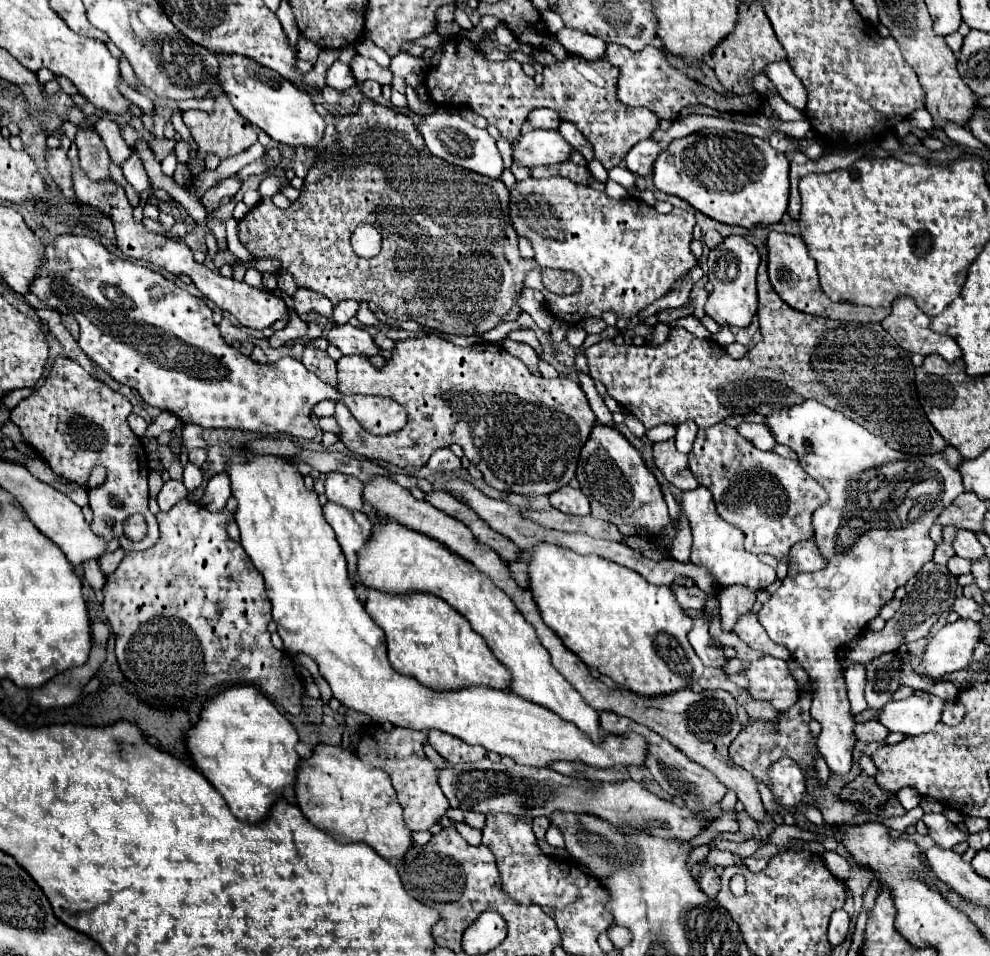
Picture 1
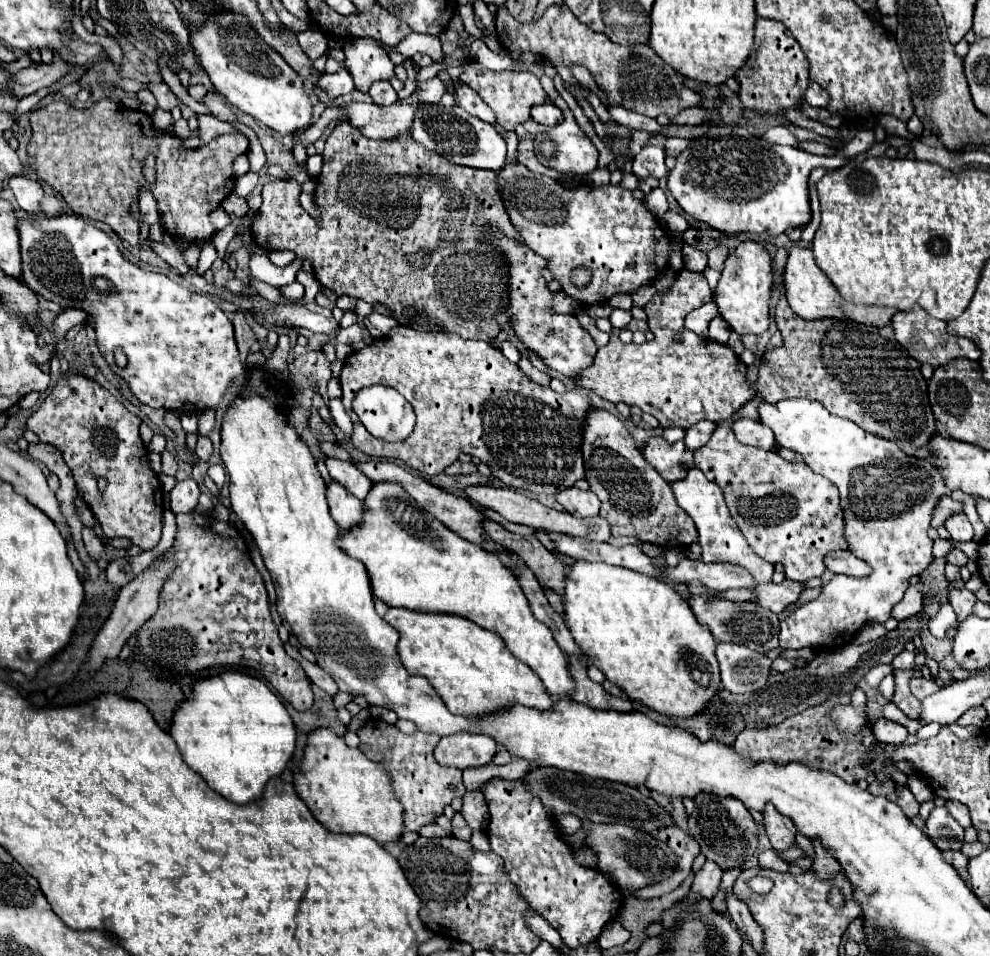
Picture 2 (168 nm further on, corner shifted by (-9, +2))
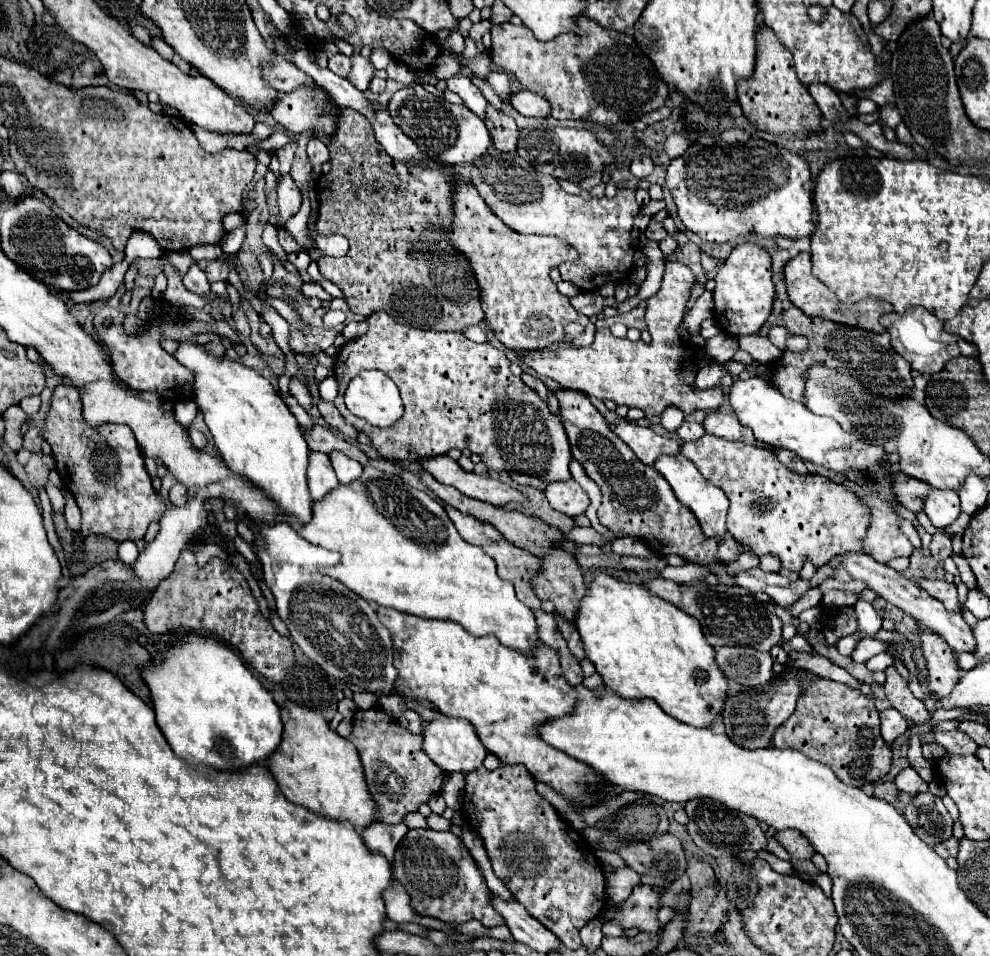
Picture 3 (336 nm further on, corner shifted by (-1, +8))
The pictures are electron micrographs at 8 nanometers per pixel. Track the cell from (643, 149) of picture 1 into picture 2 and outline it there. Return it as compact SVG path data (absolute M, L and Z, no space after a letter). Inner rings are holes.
M646 144L632 160L632 172L642 180L642 178L662 178L666 176L666 164L664 164L664 158L666 158L666 150L662 146L652 146L652 144Z

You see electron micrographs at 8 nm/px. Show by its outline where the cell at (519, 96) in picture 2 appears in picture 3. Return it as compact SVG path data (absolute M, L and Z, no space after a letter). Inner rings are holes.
M490 72L486 76L486 82L496 90L496 94L500 98L506 100L506 96L510 96L510 92L514 90L514 84L512 84L512 76L508 76L506 72Z

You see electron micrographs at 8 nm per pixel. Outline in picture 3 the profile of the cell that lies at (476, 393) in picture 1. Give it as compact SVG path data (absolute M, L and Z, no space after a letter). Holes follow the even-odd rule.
M372 312L368 316L368 332L362 338L342 346L340 352L336 354L334 376L340 384L338 398L334 400L336 408L358 432L370 436L374 448L384 458L414 462L418 458L432 458L432 456L446 454L452 448L458 450L468 448L470 452L482 458L488 470L528 472L548 482L572 478L568 470L572 452L560 416L552 414L548 406L540 400L540 396L510 372L510 360L506 358L506 354L488 342L484 344L472 342L464 338L460 332L434 332L434 330L404 326L394 322L394 318L388 316L386 312ZM366 368L384 370L384 374L390 376L400 388L400 396L404 402L404 416L390 428L374 428L366 420L348 412L348 408L344 406L344 392L348 382L356 376L356 372L362 372Z

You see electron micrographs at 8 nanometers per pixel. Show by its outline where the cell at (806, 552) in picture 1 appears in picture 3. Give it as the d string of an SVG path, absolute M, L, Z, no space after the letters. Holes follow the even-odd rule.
M858 552L858 554L846 554L842 558L842 566L848 570L848 574L856 580L864 580L878 596L882 596L886 602L898 606L900 610L908 612L918 624L932 628L936 634L944 636L950 644L950 648L954 652L974 652L974 634L972 628L966 624L966 620L962 618L960 612L950 612L946 610L940 600L934 600L932 596L928 596L924 590L920 590L916 584L912 584L908 578L904 578L902 574L898 574L896 570L888 568L886 564L878 564L876 560L872 560L870 556Z

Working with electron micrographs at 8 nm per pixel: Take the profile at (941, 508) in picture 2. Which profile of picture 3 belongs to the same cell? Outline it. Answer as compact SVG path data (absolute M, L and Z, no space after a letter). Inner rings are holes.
M898 472L898 476L894 476L894 498L914 514L922 512L922 504L928 490L930 486L926 482L910 478L904 472Z

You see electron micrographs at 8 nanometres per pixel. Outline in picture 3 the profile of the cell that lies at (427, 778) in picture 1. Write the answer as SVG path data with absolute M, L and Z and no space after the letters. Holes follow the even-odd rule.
M358 710L354 714L354 728L348 740L358 748L366 784L376 802L378 822L400 824L408 812L414 812L434 794L440 794L444 774L438 766L434 766L426 752L422 752L422 736L410 734L394 718L384 716L384 710Z

